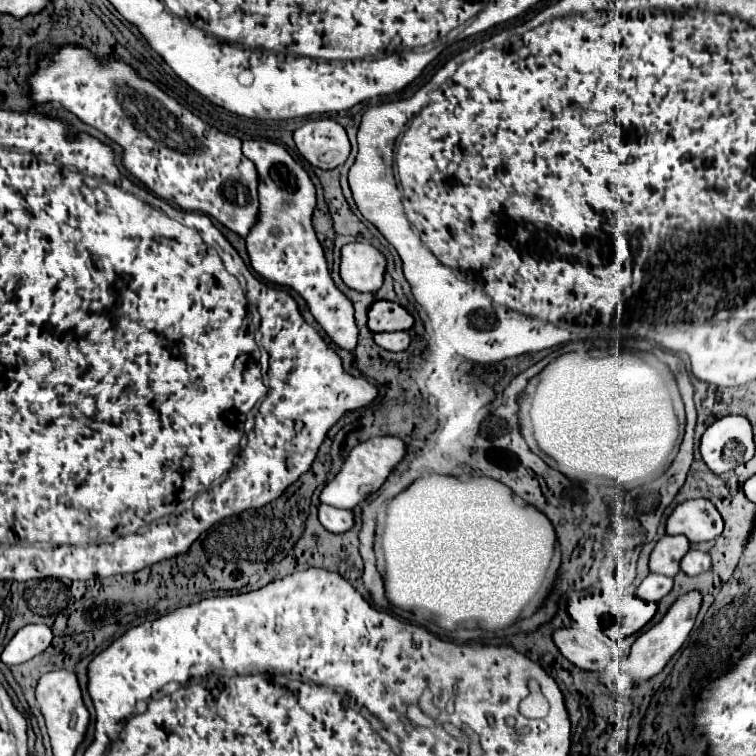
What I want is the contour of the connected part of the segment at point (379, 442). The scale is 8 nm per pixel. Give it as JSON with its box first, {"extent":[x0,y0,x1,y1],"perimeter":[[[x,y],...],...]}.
{"extent":[320,437,404,509],"perimeter":[[[372,437],[360,445],[356,445],[348,459],[344,461],[340,473],[322,489],[320,503],[338,507],[338,509],[352,509],[360,501],[364,501],[370,493],[374,493],[388,477],[388,473],[396,467],[396,463],[404,457],[404,443],[398,437]]]}

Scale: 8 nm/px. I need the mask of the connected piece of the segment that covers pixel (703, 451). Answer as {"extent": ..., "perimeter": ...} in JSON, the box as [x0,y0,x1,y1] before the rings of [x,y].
{"extent":[700,415,754,475],"perimeter":[[[726,415],[712,423],[700,439],[700,455],[716,475],[732,471],[754,455],[752,427],[742,415]]]}

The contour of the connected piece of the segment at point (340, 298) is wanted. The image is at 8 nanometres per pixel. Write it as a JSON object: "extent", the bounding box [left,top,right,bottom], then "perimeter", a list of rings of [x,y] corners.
{"extent":[242,141,358,351],"perimeter":[[[244,141],[242,151],[256,165],[260,193],[258,221],[246,237],[246,249],[252,269],[270,283],[294,289],[308,303],[310,313],[326,331],[326,335],[338,347],[352,351],[358,341],[354,309],[350,299],[334,285],[326,269],[324,251],[312,229],[312,211],[316,203],[312,203],[314,199],[310,197],[316,195],[316,189],[308,173],[290,157],[290,153],[282,145],[270,141]]]}

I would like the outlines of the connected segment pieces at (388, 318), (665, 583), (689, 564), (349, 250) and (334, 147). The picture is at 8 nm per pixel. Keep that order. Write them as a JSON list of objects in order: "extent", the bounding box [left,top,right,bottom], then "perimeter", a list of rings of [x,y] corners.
[{"extent":[368,301,414,333],"perimeter":[[[374,301],[368,311],[368,327],[372,333],[408,331],[414,325],[412,315],[392,301]]]},{"extent":[636,573,672,601],"perimeter":[[[650,573],[648,577],[642,579],[642,583],[636,589],[636,595],[644,601],[660,601],[670,589],[672,589],[672,579],[670,577],[662,577],[662,575],[654,575]]]},{"extent":[680,549,710,575],"perimeter":[[[690,549],[688,555],[682,557],[680,567],[682,567],[682,573],[686,573],[686,575],[700,575],[710,569],[710,555],[702,553],[698,549]]]},{"extent":[340,243,386,293],"perimeter":[[[348,243],[340,253],[342,281],[362,293],[374,293],[382,287],[386,259],[378,249],[366,243]]]},{"extent":[294,121,350,169],"perimeter":[[[308,121],[294,131],[294,143],[300,155],[314,167],[336,169],[350,155],[346,131],[336,121]]]}]

